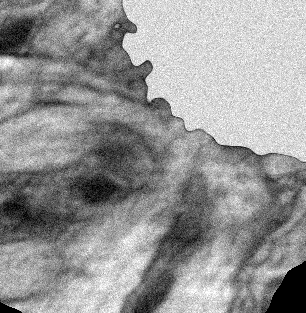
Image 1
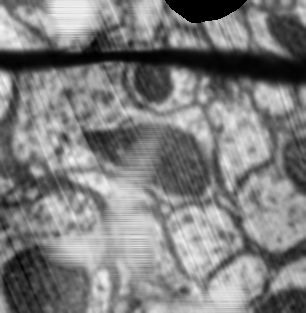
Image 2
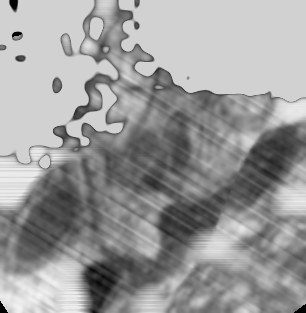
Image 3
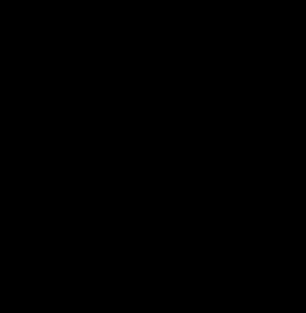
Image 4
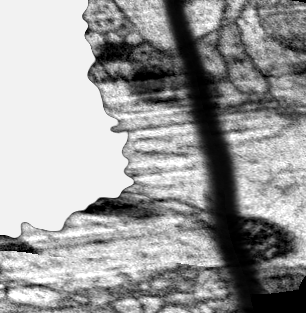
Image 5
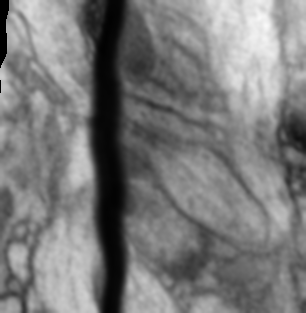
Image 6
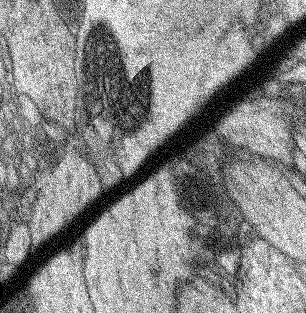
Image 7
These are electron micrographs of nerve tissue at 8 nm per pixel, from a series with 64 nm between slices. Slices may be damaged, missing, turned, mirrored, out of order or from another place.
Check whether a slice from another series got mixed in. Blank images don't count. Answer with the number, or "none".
2

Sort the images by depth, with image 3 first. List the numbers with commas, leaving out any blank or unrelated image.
3, 6, 1, 7, 5

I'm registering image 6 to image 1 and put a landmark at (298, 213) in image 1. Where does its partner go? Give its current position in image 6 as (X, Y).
(39, 129)

